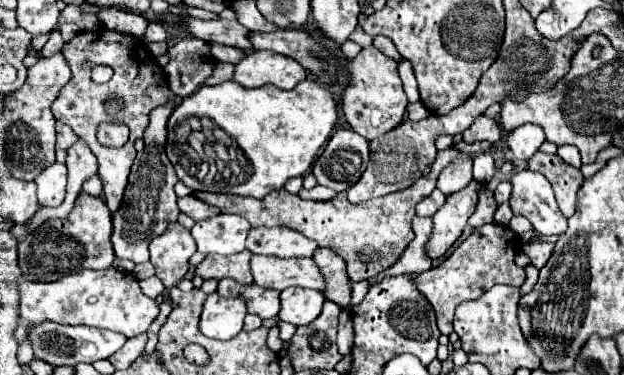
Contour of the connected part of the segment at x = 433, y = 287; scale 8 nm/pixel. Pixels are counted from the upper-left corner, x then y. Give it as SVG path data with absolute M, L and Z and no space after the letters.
M482 225L470 233L468 239L464 239L456 251L438 267L428 269L414 277L414 283L418 291L432 303L438 319L438 329L442 335L450 335L454 331L454 309L464 303L478 299L488 291L490 287L502 283L510 287L522 287L526 281L526 273L522 267L514 263L514 255L518 251L518 237L502 225Z

